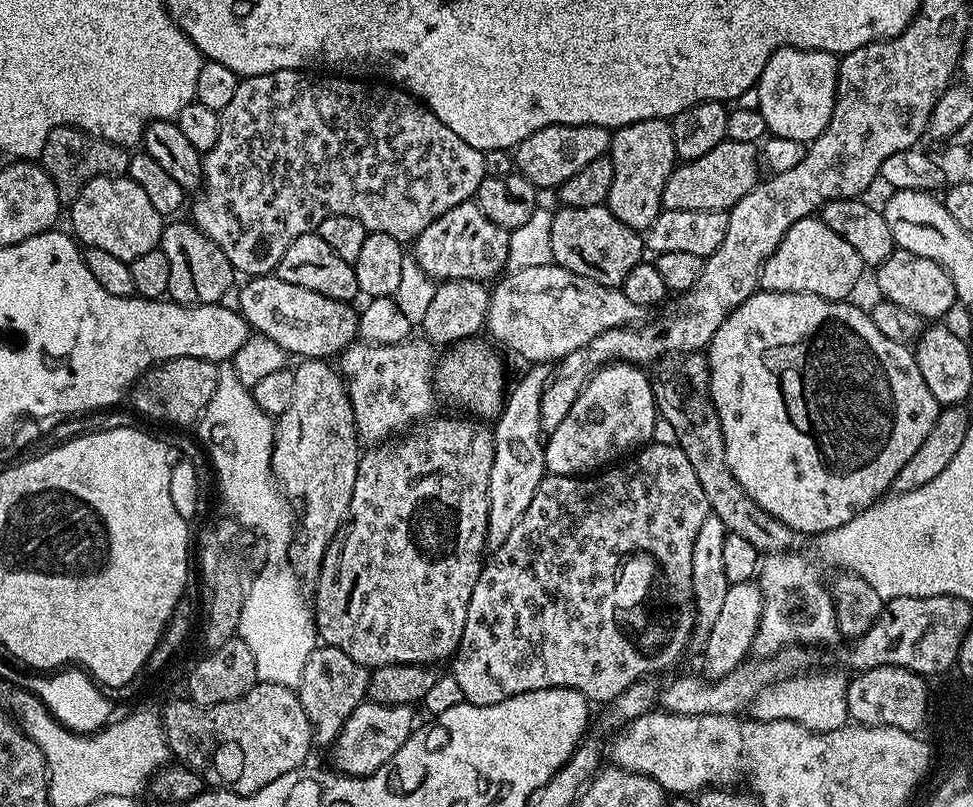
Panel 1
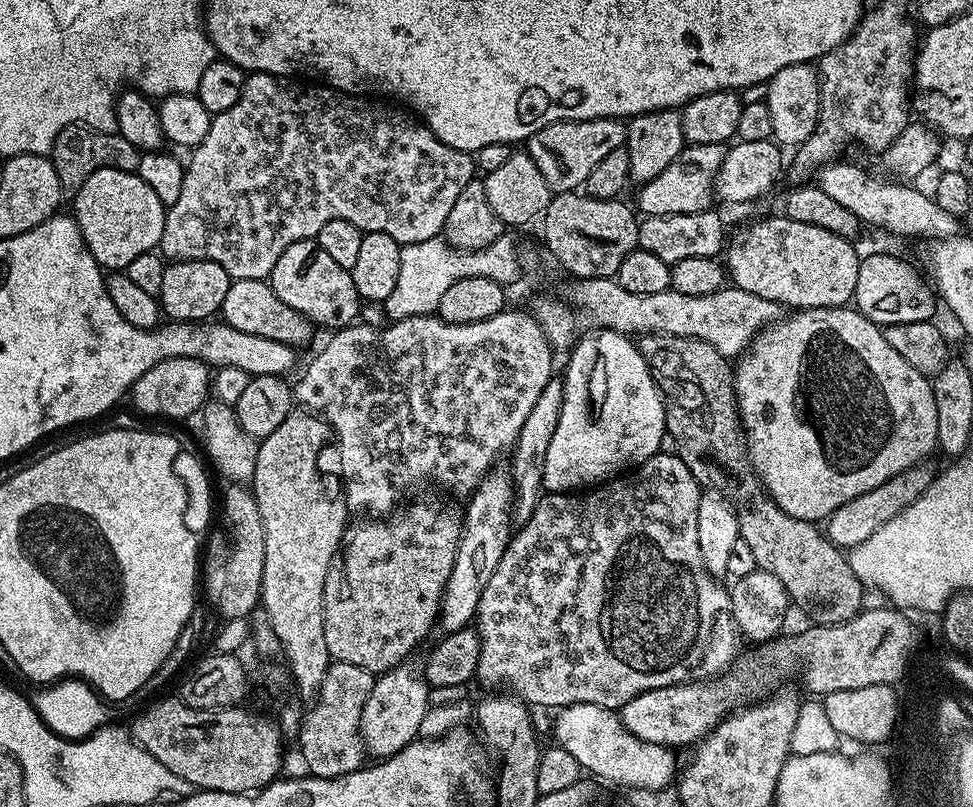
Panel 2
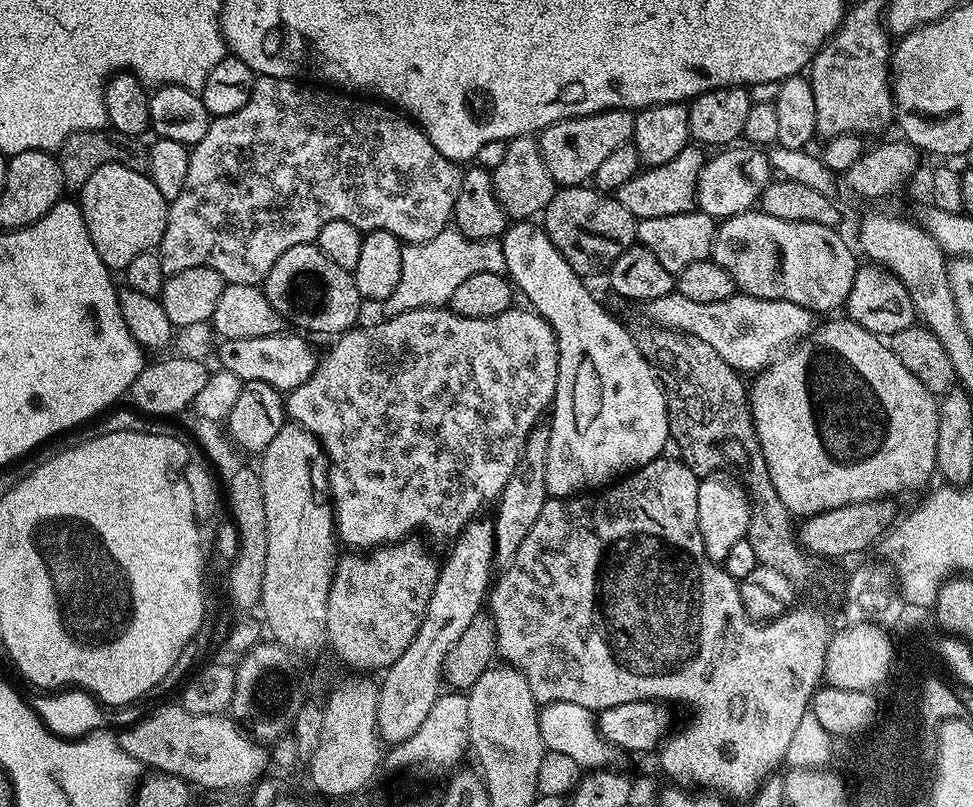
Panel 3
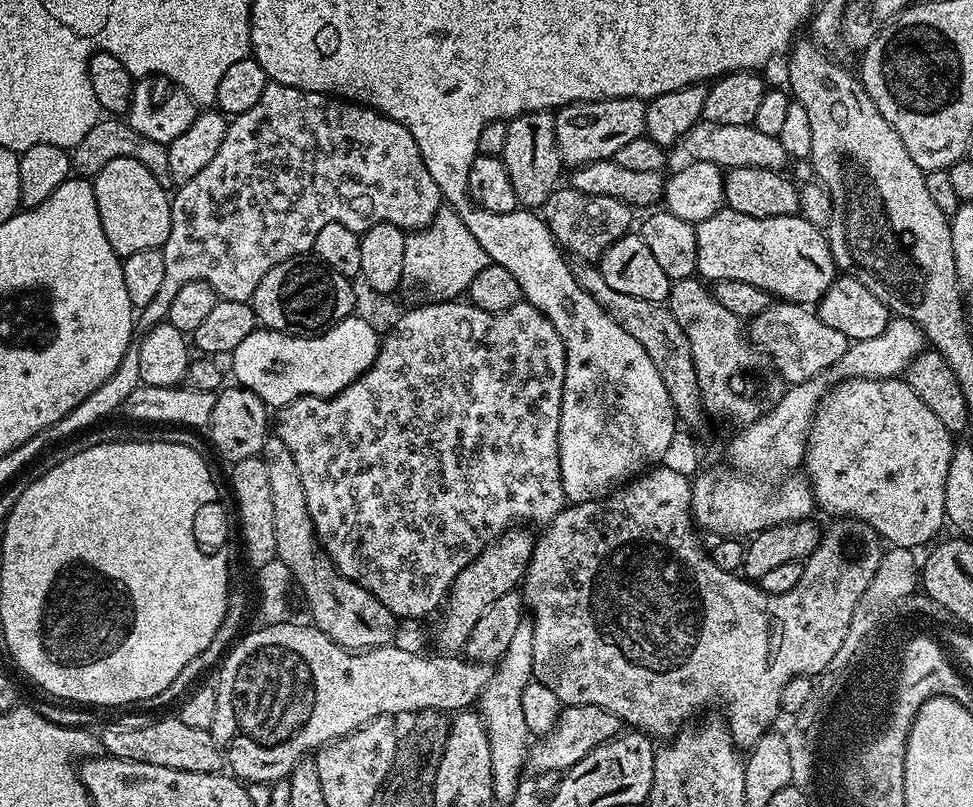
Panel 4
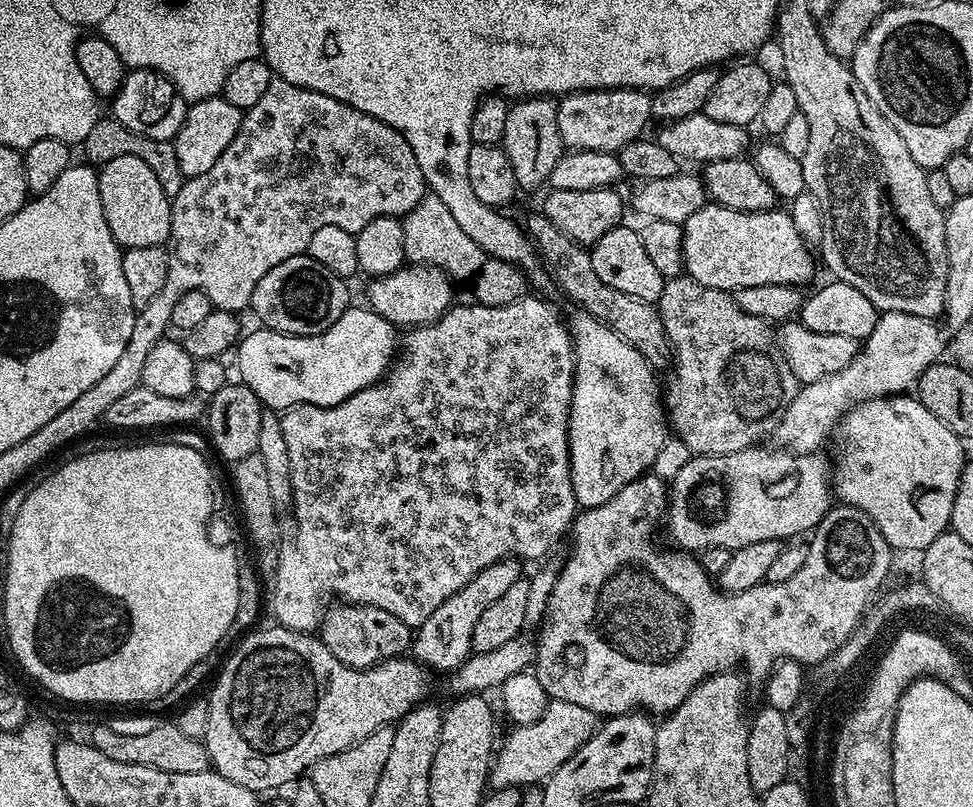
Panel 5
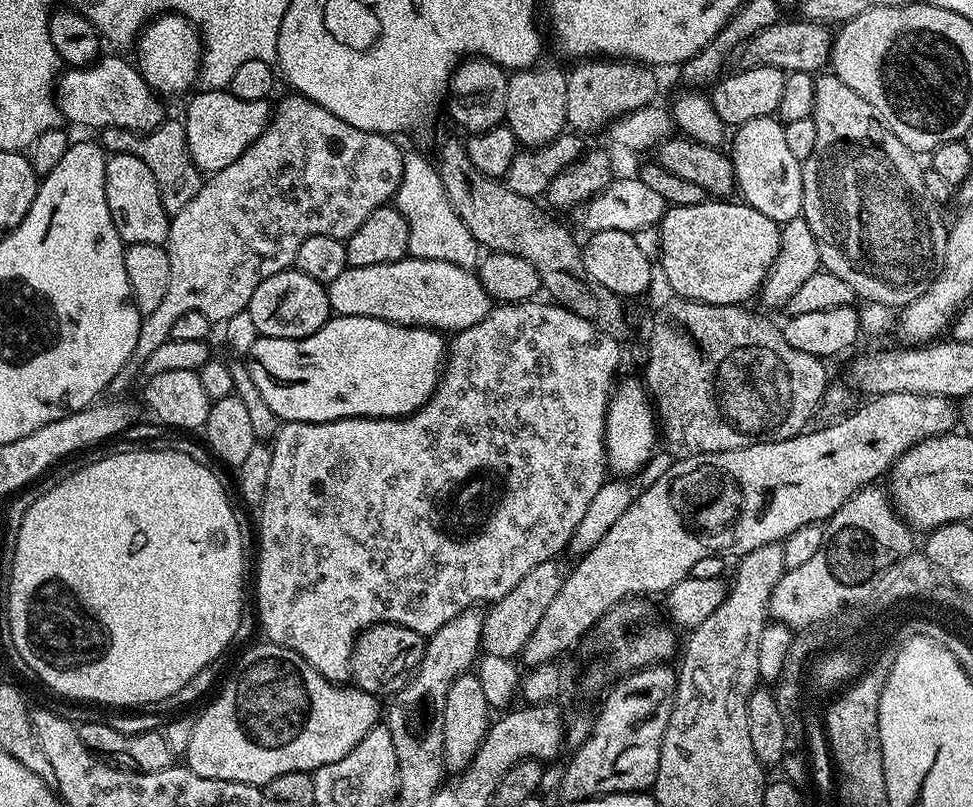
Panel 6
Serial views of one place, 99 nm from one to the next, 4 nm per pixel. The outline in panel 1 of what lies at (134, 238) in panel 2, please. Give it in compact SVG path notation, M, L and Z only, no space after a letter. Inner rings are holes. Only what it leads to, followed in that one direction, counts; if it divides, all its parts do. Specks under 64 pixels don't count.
M127 175L99 176L86 186L78 194L78 198L70 205L72 211L73 237L84 248L97 248L106 250L114 258L122 258L131 261L141 254L148 253L160 246L160 235L164 232L165 217L154 210L142 186L138 182L129 180Z

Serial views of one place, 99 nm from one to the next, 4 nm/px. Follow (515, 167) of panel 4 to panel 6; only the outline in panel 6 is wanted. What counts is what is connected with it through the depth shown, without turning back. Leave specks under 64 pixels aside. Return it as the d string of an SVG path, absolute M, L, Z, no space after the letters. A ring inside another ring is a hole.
M516 70L509 75L504 124L524 150L539 150L554 142L565 131L568 76L552 70Z

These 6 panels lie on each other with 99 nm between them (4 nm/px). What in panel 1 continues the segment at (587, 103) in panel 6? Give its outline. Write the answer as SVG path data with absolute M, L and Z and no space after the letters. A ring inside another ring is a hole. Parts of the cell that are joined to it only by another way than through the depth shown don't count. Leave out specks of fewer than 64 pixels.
M553 124L530 134L517 144L514 149L514 168L521 176L525 176L538 190L544 188L559 189L566 178L571 178L582 170L582 166L590 166L594 158L605 155L610 143L609 129L593 124Z

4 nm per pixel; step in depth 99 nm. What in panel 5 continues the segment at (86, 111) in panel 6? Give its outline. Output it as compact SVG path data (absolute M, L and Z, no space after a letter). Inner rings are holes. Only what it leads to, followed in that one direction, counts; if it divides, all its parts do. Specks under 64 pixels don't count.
M132 70L125 75L114 96L111 97L111 119L118 121L132 132L155 140L175 141L180 127L188 117L189 105L176 90L175 84L167 76L161 76L151 70Z

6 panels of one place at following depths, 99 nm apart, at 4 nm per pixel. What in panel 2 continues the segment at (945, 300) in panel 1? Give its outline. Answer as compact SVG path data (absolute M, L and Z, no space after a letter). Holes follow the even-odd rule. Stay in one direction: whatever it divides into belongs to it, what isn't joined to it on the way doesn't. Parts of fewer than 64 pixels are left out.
M876 252L873 256L865 255L858 266L858 286L854 297L854 307L861 312L867 320L872 320L881 326L886 324L897 324L898 322L922 322L932 320L935 317L938 296L933 285L920 277L920 272L912 264L899 260L896 256L883 256Z

